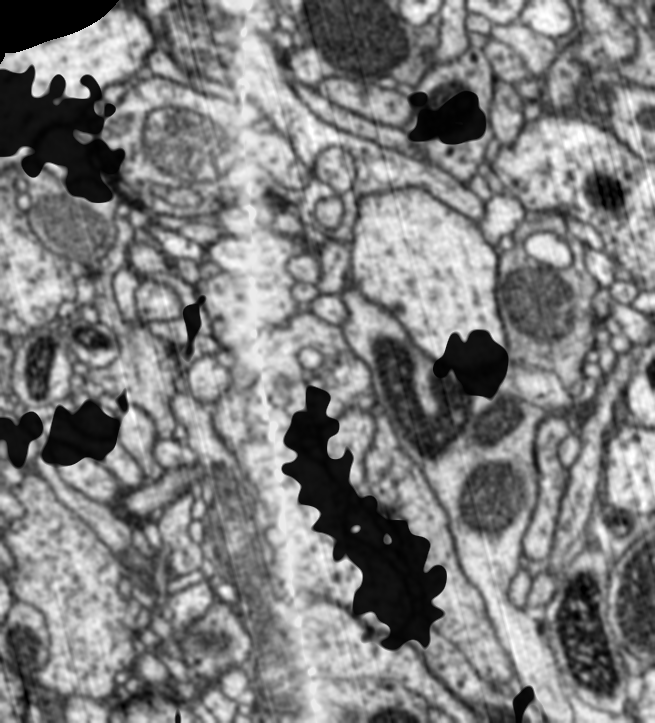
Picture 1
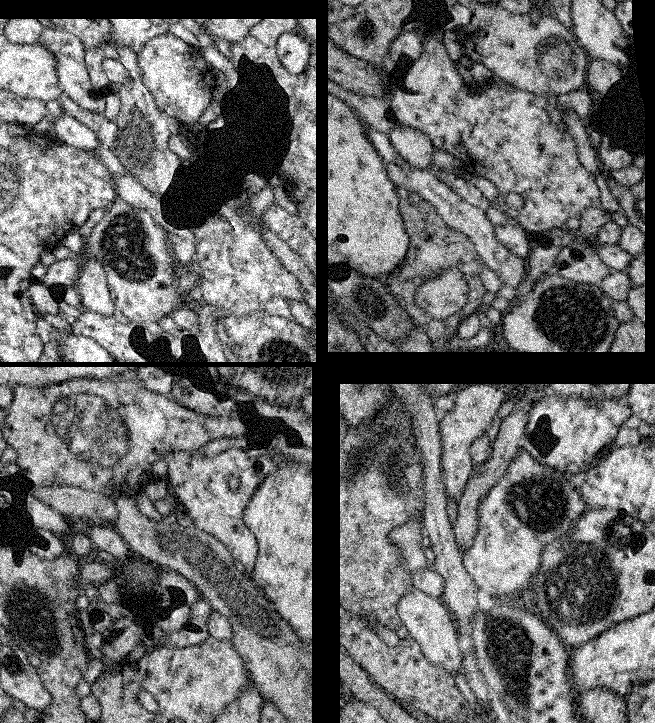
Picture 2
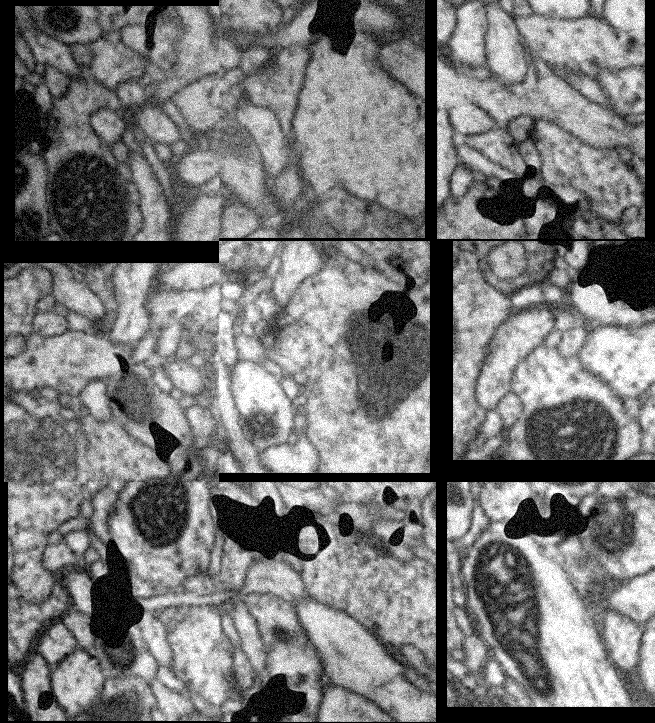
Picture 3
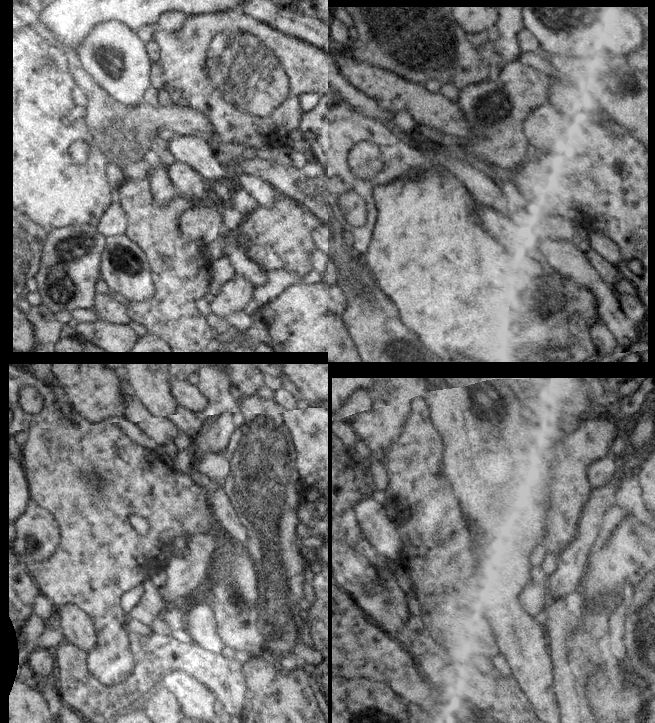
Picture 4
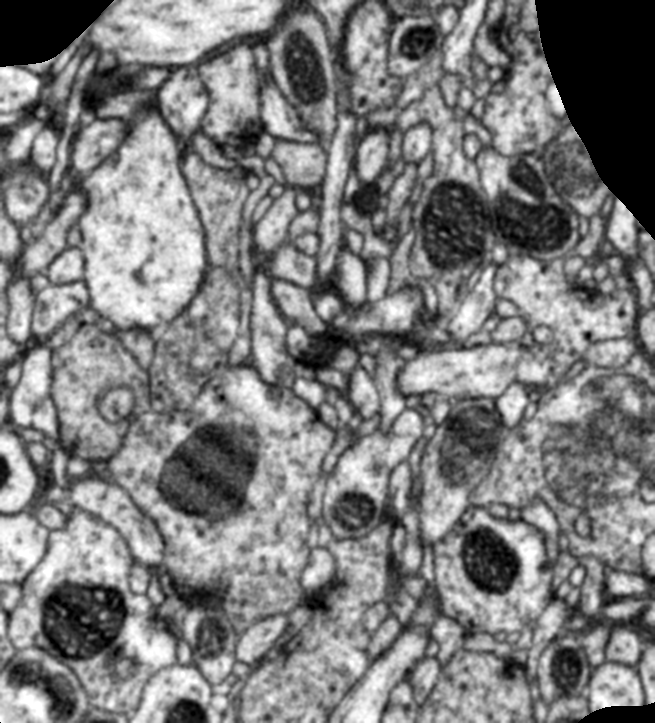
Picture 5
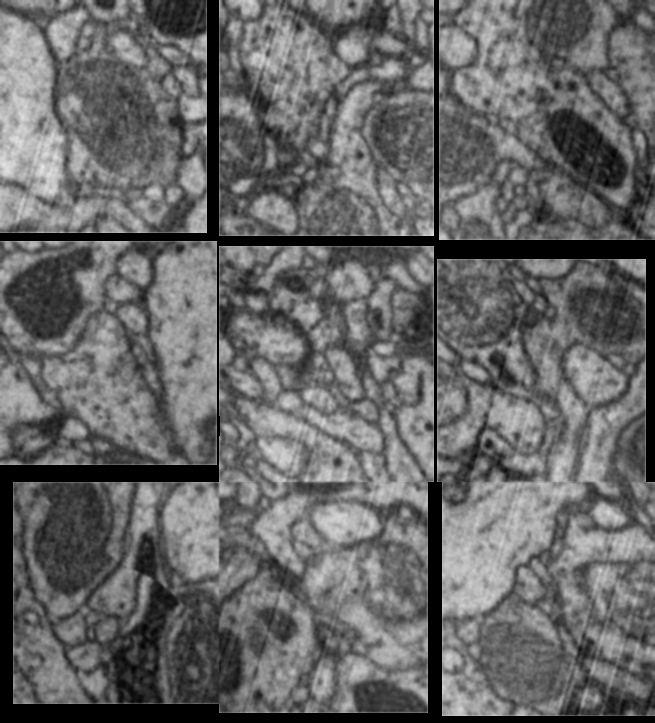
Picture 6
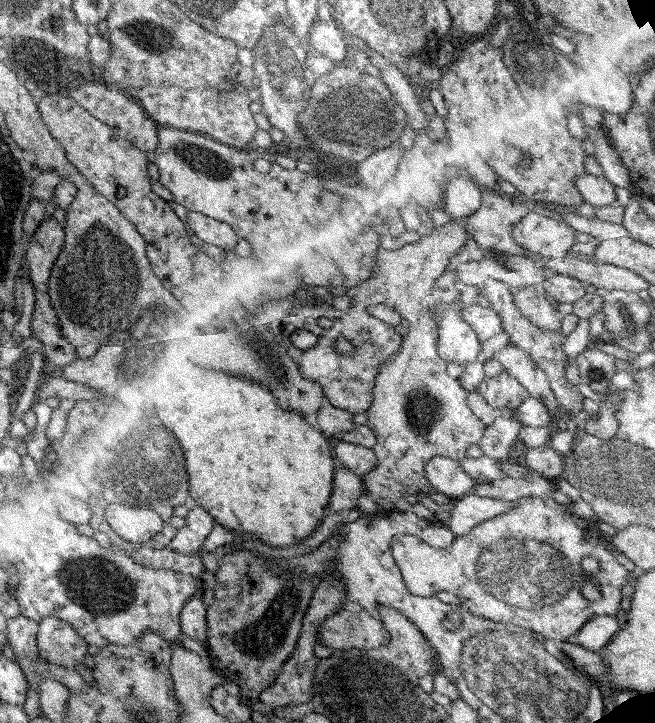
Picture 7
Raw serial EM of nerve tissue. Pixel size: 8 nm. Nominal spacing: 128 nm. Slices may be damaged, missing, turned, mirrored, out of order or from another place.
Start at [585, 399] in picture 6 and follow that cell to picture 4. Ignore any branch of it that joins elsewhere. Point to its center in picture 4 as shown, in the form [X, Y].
[391, 92]

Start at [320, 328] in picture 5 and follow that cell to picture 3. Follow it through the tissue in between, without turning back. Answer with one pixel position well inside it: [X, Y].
[238, 222]

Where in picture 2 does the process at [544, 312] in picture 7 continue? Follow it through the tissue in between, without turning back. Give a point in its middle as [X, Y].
[69, 54]

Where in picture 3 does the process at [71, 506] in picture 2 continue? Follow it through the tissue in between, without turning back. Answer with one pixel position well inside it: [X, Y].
[202, 104]

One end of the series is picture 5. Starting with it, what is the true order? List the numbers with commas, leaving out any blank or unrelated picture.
5, 3, 2, 4, 1, 7, 6

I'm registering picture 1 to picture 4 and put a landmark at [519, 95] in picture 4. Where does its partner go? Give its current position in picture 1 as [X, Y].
[474, 73]

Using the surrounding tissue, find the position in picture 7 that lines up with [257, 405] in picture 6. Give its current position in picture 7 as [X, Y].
[627, 261]

